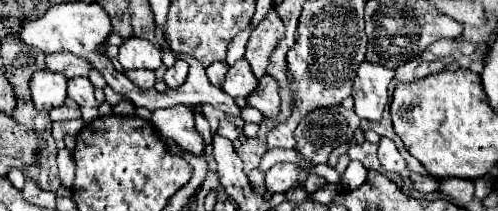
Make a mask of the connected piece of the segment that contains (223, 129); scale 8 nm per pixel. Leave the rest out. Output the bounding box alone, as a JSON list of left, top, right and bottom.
[217,119,239,141]

